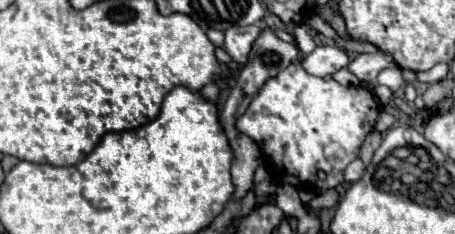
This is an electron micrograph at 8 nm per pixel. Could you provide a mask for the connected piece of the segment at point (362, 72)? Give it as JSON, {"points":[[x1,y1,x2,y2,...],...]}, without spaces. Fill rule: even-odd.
{"points":[[376,51,376,53,362,53,362,55,356,55,348,69,360,79,360,81,368,81,368,83,374,83,378,73,388,69,388,67,396,67,396,61,390,53,384,53,384,51]]}

